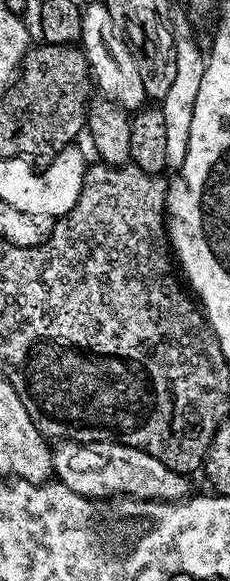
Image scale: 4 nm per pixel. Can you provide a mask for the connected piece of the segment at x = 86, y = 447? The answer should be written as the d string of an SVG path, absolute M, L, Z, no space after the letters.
M61 440L53 448L52 467L53 474L60 483L88 499L131 497L179 502L192 491L185 474L174 472L148 453L121 443Z

